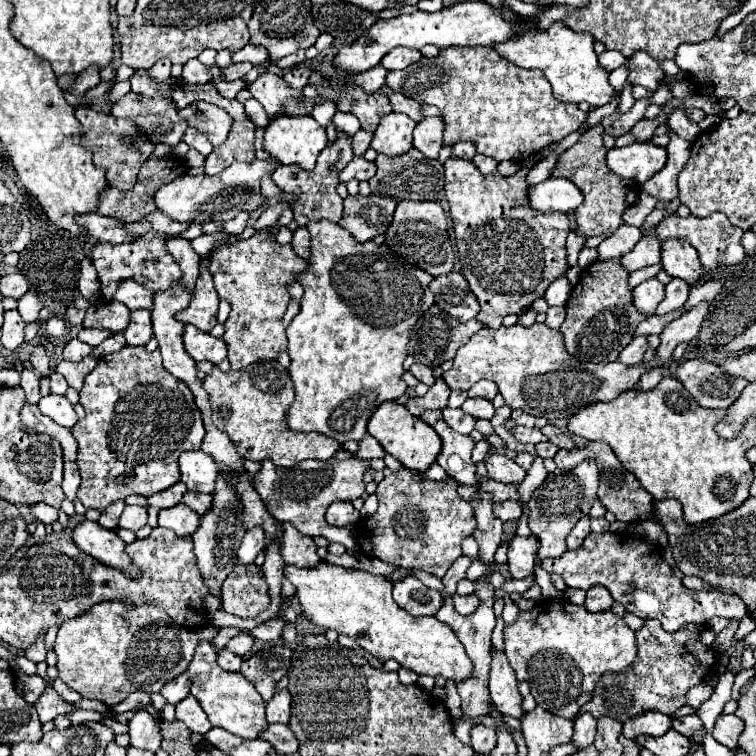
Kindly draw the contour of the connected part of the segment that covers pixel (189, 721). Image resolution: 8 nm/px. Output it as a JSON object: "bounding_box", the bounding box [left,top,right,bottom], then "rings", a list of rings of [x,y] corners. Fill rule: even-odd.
{"bounding_box":[176,694,212,734],"rings":[[[192,694],[176,704],[176,720],[184,722],[192,732],[198,732],[198,734],[204,734],[212,728],[210,720],[206,718],[204,710],[200,708],[198,700]]]}

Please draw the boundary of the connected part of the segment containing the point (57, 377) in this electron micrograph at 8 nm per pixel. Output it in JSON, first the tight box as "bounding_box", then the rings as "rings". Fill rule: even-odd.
{"bounding_box":[50,372,68,394],"rings":[[[52,372],[52,374],[50,374],[50,380],[52,380],[52,384],[50,384],[52,394],[66,394],[68,384],[66,384],[66,380],[64,380],[64,376],[62,376],[62,374]]]}

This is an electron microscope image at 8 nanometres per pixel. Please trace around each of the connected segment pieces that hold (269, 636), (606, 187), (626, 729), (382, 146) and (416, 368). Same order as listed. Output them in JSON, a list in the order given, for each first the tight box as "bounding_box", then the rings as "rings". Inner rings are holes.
[{"bounding_box":[250,620,284,642],"rings":[[[268,620],[258,628],[254,628],[250,634],[266,642],[266,640],[278,640],[282,636],[282,630],[284,630],[284,620]]]},{"bounding_box":[550,124,642,238],"rings":[[[600,124],[592,126],[588,132],[584,132],[574,146],[570,146],[568,150],[564,150],[558,156],[558,162],[550,176],[550,178],[568,178],[584,194],[584,204],[580,204],[574,210],[574,222],[576,222],[574,232],[584,238],[612,236],[624,224],[624,220],[622,220],[624,210],[638,202],[640,190],[642,190],[642,186],[636,184],[636,180],[624,180],[620,176],[614,176],[608,170],[608,166],[606,166],[608,150],[602,142],[602,134],[604,134],[604,128]]]},{"bounding_box":[622,712,672,742],"rings":[[[644,712],[640,716],[634,716],[630,720],[624,722],[622,726],[622,734],[636,742],[638,736],[662,736],[668,732],[668,728],[672,726],[672,720],[666,714],[660,712]]]},{"bounding_box":[370,112,416,156],"rings":[[[390,112],[380,120],[370,146],[376,152],[382,152],[386,156],[404,154],[412,148],[412,130],[414,130],[414,126],[416,126],[416,122],[410,116],[404,116],[402,112],[400,114]]]},{"bounding_box":[410,364,434,386],"rings":[[[412,364],[412,366],[410,366],[410,372],[412,372],[420,382],[424,382],[426,386],[432,386],[432,384],[434,384],[434,376],[432,376],[432,370],[430,370],[428,366],[424,366],[424,364]]]}]

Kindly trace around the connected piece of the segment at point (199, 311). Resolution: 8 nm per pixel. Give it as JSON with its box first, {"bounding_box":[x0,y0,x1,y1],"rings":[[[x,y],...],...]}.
{"bounding_box":[176,270,218,332],"rings":[[[200,270],[200,278],[196,280],[196,292],[192,296],[192,302],[188,308],[176,314],[180,322],[190,322],[202,332],[210,332],[216,324],[218,316],[218,294],[212,284],[212,276],[208,270]]]}

